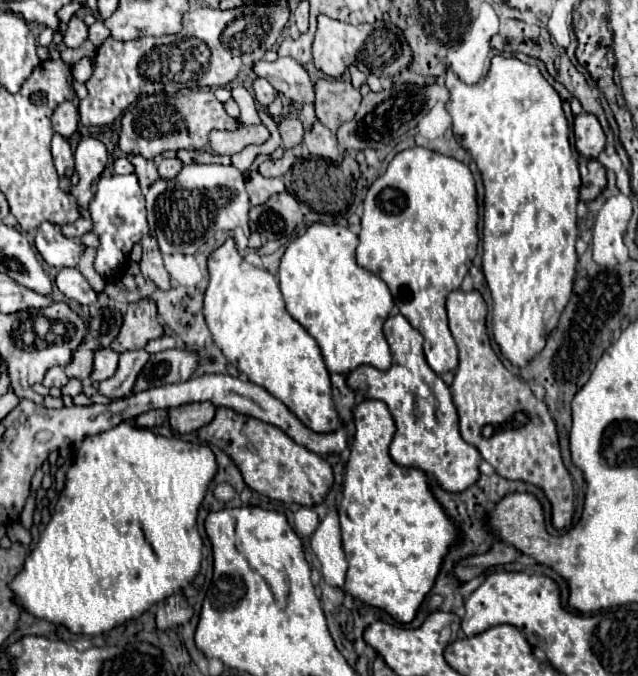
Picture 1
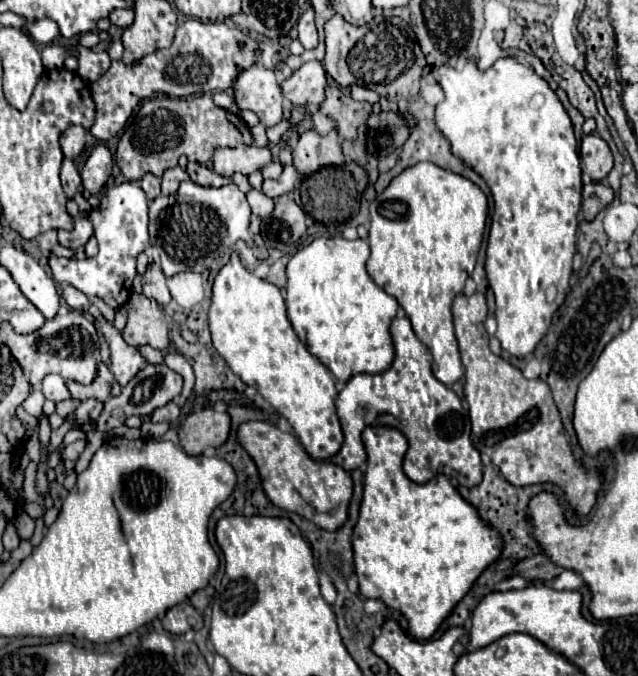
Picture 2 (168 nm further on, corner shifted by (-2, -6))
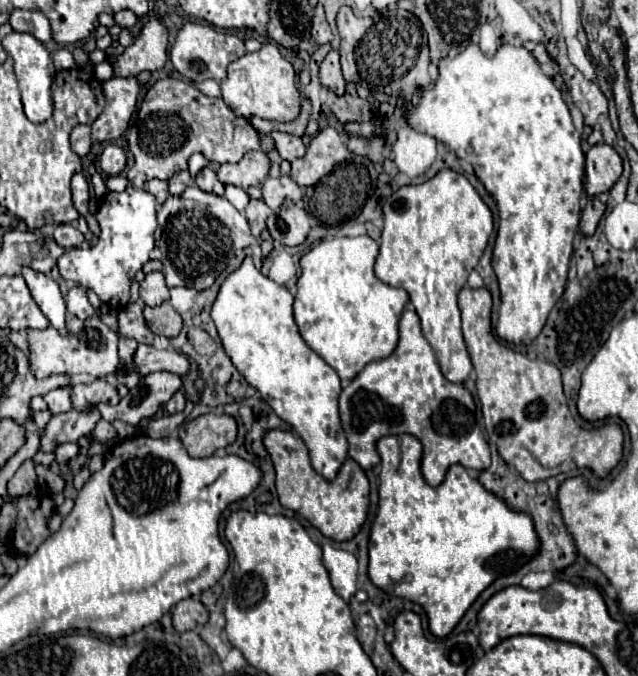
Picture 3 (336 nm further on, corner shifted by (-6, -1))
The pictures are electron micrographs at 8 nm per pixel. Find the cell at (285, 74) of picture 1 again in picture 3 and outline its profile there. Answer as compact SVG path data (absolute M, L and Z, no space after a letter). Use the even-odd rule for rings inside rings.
M332 49L326 55L326 59L322 61L322 65L320 65L320 83L324 87L328 87L330 91L338 93L338 95L344 95L346 93L346 81L342 77L342 73L340 73L340 83L338 83L338 55L340 53Z

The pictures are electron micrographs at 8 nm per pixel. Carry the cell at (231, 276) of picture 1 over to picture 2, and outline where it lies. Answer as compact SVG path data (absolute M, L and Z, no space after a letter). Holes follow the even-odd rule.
M232 252L228 264L222 266L214 278L214 296L212 296L212 304L208 312L208 324L210 324L214 348L220 352L220 356L224 356L232 372L240 376L240 380L246 386L252 386L258 394L262 394L292 424L304 450L314 460L326 460L334 456L340 450L342 440L344 440L342 428L336 416L336 406L334 406L334 400L338 396L334 388L334 378L330 370L314 354L310 354L308 348L296 336L290 320L286 318L286 304L278 286L246 270L240 264L240 258L236 252Z

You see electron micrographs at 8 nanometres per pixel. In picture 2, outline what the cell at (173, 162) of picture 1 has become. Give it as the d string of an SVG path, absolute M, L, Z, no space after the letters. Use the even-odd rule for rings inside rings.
M180 166L170 168L168 172L164 172L164 176L162 176L162 194L176 194L182 180L188 180L188 174Z

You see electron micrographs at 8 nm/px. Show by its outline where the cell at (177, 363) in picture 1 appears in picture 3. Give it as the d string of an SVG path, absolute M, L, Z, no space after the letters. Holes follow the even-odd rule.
M150 373L140 379L138 395L126 395L116 405L116 417L128 425L150 419L182 387L182 379L172 373Z

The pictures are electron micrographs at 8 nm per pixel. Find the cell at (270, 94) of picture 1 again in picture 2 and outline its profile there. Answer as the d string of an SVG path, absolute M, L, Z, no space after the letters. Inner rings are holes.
M254 64L252 68L244 70L234 82L234 100L238 102L240 110L252 110L260 118L258 125L251 128L250 131L256 146L268 146L265 126L274 126L274 124L278 124L282 120L282 92L280 92L276 72L264 68L262 64Z

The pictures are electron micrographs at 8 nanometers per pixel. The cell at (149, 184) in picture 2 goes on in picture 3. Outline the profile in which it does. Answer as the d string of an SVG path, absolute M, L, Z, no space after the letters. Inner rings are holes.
M152 179L146 183L146 191L152 193L156 197L156 201L162 205L168 197L168 183L166 181L160 181L160 179Z

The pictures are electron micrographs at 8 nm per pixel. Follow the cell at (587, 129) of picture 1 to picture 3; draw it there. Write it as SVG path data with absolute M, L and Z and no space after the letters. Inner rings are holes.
M594 145L586 153L586 195L588 199L608 193L622 175L622 159L610 145Z

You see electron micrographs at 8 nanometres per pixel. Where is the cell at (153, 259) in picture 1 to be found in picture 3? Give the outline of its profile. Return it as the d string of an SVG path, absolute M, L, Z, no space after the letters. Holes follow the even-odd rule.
M148 273L146 279L140 283L140 301L148 307L156 307L170 299L168 287L164 283L162 273Z

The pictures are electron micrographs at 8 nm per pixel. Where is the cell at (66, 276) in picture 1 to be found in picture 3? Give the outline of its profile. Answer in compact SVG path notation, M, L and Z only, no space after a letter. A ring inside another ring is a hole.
M72 287L66 295L66 305L68 305L68 311L72 315L76 315L78 319L88 319L94 315L94 307L90 305L86 293L80 289L80 287Z

